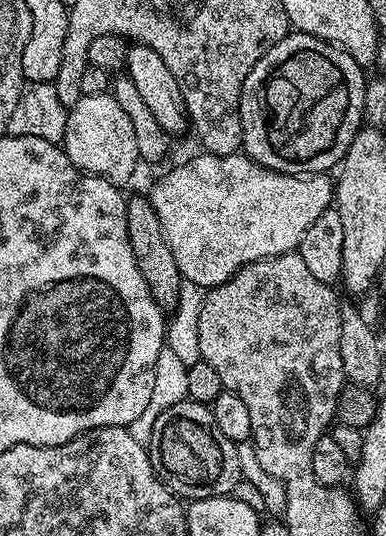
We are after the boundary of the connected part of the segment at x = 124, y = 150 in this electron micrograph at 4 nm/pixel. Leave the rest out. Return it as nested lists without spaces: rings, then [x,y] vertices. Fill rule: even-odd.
[[[112,93],[82,95],[73,107],[68,108],[63,150],[71,165],[80,171],[86,171],[88,175],[100,175],[109,183],[118,185],[124,185],[142,162],[139,145],[135,145],[135,129]]]

